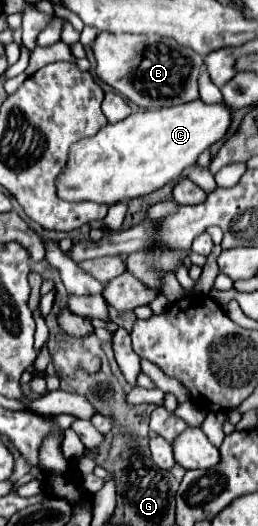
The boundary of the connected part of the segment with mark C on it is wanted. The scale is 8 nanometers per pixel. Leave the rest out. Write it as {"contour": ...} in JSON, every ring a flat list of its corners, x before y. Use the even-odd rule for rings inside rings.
{"contour":[[200,98,178,106,132,112,116,124,108,124,96,136,72,144,68,170,58,180,58,196,70,202,90,200,110,206,118,200,150,194,194,166,206,148,212,148,226,136,230,124,232,110,224,102,206,104]]}

